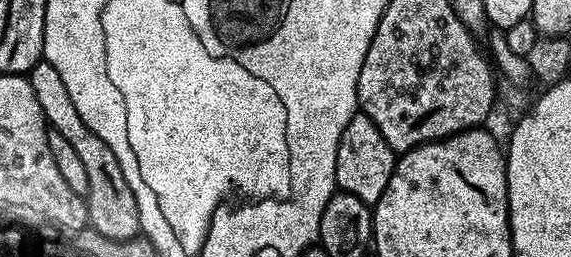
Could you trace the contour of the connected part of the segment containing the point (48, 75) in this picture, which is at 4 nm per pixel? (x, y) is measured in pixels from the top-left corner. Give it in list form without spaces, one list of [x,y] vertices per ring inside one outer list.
[[[43,59],[27,74],[31,87],[35,90],[35,99],[39,99],[39,107],[43,107],[43,115],[50,128],[63,135],[67,143],[75,147],[76,154],[87,171],[89,193],[84,196],[85,206],[89,209],[89,225],[99,235],[107,235],[107,239],[129,241],[141,233],[139,207],[135,203],[135,195],[123,179],[123,167],[119,167],[119,159],[115,159],[115,151],[83,123],[79,111],[75,111],[75,103],[71,103],[71,95],[63,83],[63,78],[55,72],[55,67]]]

